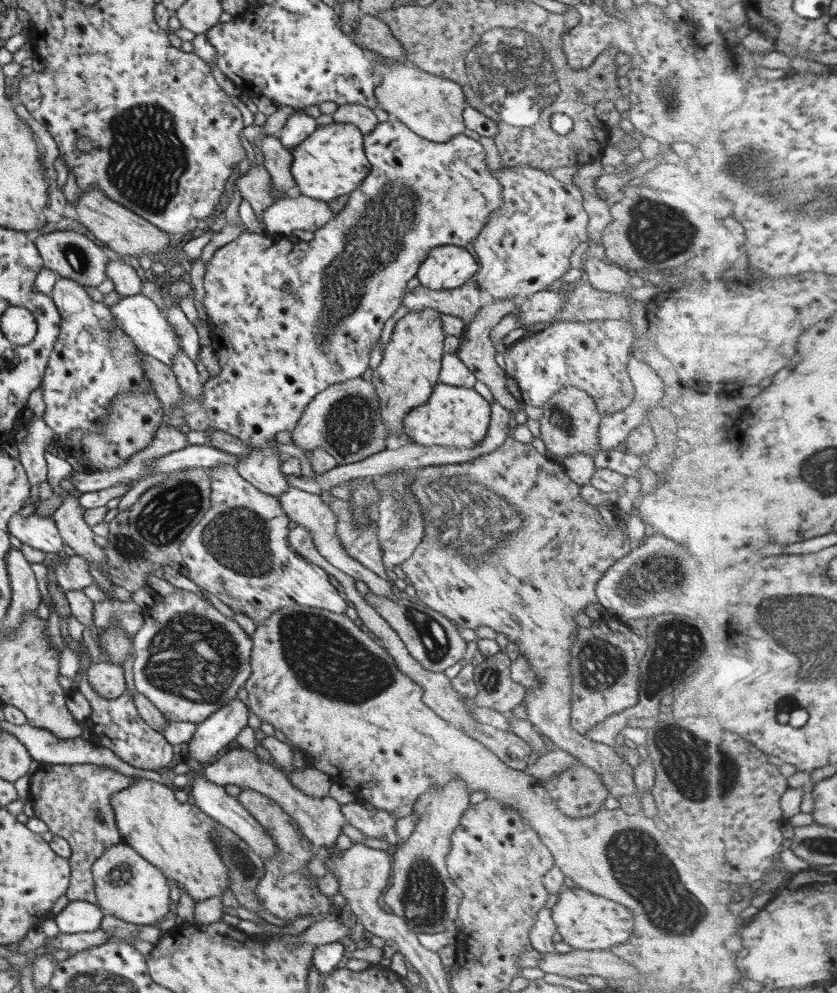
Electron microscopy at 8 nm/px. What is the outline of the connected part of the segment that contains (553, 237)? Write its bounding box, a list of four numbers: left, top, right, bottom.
[472,167,588,301]

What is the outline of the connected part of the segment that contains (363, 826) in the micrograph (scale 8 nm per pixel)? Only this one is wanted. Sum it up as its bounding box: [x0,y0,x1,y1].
[340,801,398,849]

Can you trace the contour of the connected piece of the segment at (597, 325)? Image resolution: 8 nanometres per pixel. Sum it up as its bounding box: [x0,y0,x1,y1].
[501,319,636,416]

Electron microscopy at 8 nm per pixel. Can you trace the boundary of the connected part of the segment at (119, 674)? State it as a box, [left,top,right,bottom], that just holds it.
[85,661,125,700]

